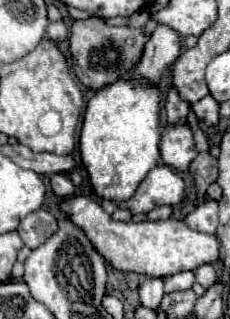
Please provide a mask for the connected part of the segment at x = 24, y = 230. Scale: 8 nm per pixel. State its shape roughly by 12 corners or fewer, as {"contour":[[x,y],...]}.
{"contour":[[36,210],[16,232],[28,248],[38,248],[56,232],[56,218]]}

